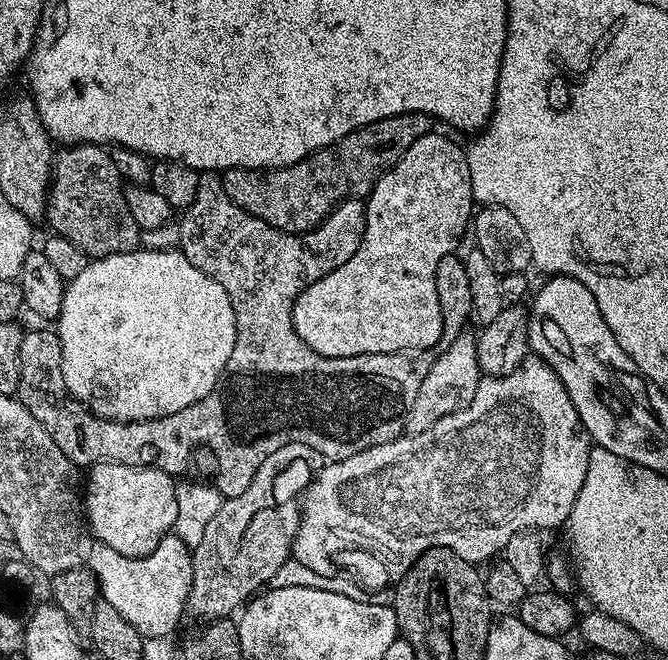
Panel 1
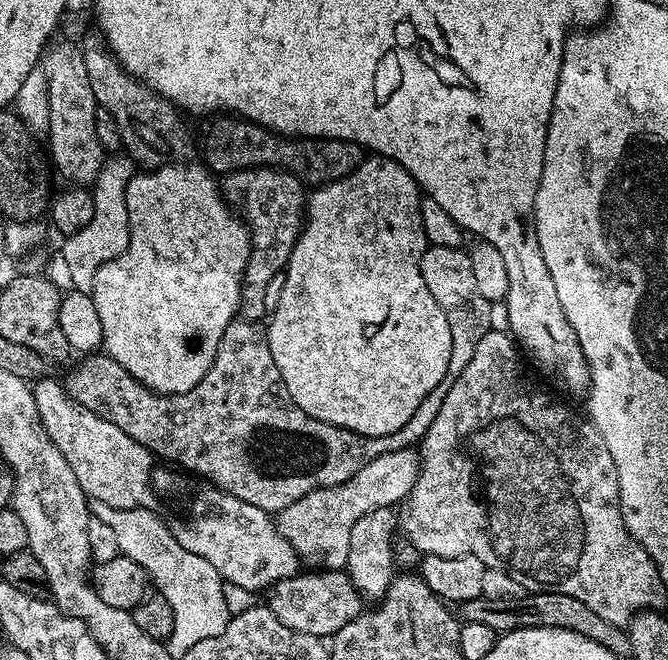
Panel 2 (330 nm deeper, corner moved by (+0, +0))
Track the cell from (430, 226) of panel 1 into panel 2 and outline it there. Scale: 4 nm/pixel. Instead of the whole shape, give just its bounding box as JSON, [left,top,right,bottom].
[266,154,450,436]

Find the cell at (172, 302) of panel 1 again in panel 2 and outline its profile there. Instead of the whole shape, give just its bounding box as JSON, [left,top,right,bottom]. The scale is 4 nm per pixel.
[91,162,252,396]

